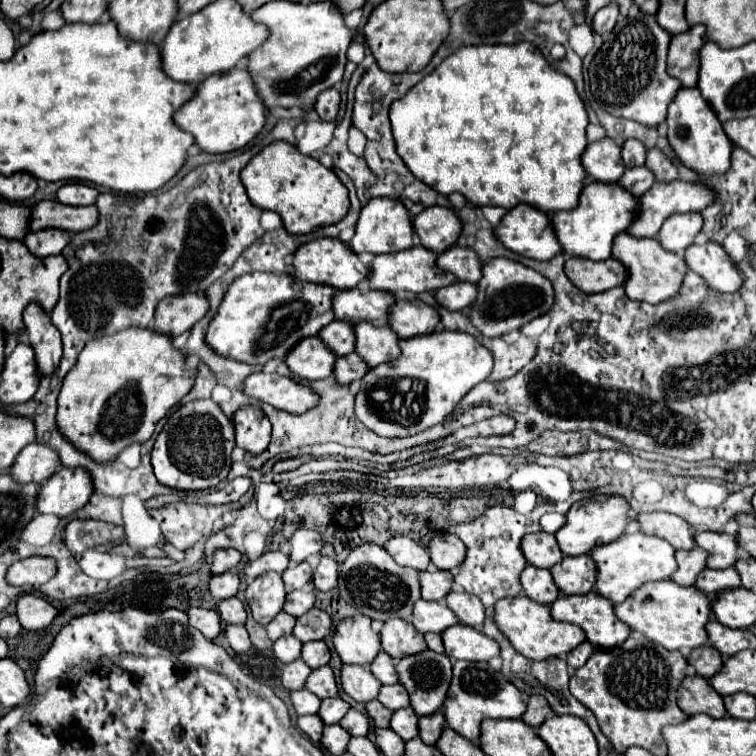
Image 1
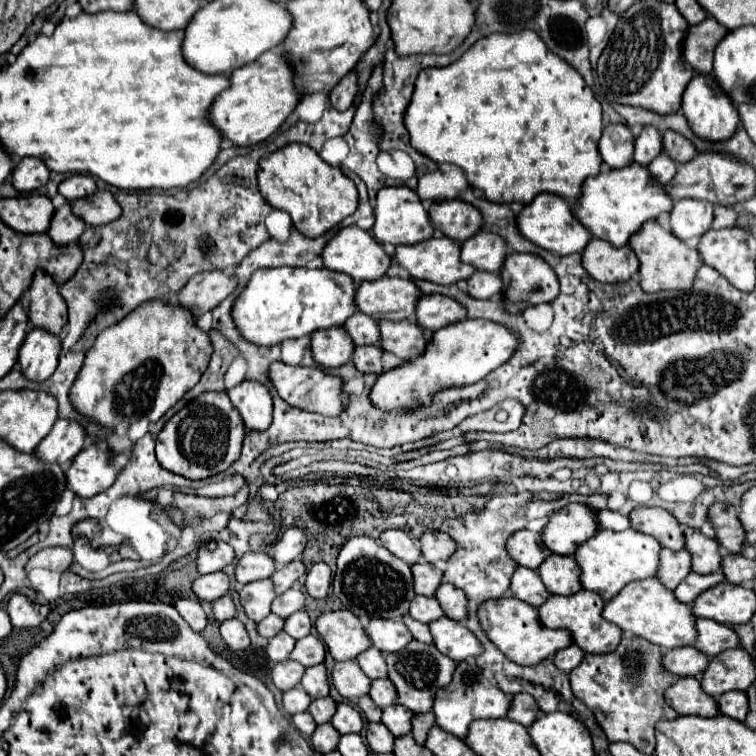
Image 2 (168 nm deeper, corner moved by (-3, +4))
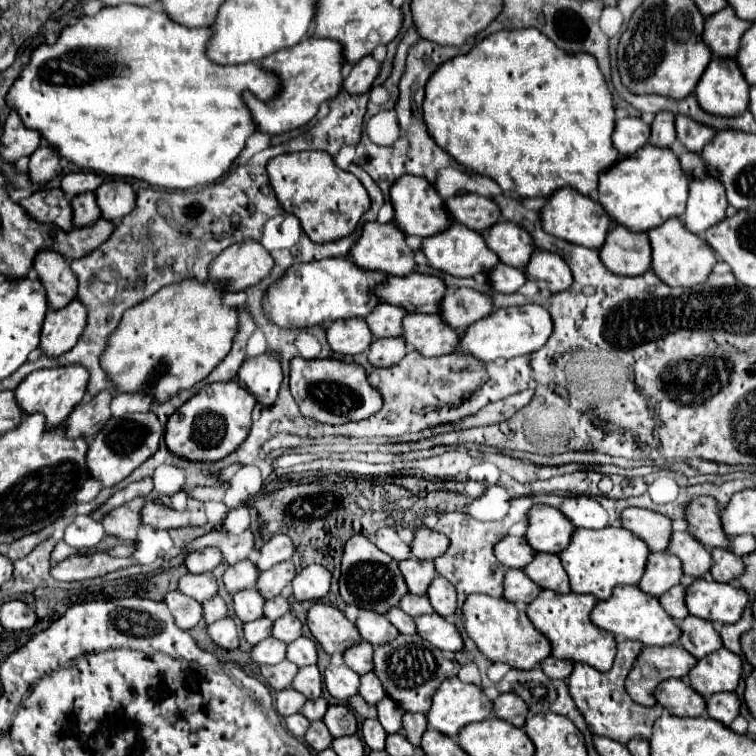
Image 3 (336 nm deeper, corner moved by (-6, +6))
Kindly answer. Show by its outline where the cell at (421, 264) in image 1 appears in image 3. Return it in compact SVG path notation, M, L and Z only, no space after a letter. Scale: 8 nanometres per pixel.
M452 223L446 231L422 239L420 251L426 255L428 265L432 269L454 275L454 277L474 277L476 273L482 273L482 271L488 273L498 263L496 253L486 247L482 235L460 223Z

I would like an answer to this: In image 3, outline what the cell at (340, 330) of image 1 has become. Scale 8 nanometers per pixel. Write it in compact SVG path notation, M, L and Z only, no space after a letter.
M380 303L376 309L370 311L370 315L364 317L364 321L368 323L368 329L372 331L374 339L400 337L402 335L402 317L404 315L406 315L406 311L402 307Z

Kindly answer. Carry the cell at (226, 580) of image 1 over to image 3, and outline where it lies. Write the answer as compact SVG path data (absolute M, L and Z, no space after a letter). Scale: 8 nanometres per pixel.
M188 573L188 575L184 575L180 579L178 589L184 595L196 599L198 603L204 603L204 601L212 599L218 593L218 583L216 583L216 579L214 579L212 573L202 573L202 575Z

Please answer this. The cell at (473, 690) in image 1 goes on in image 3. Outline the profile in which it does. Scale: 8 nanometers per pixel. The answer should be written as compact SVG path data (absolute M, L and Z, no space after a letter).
M452 677L436 689L432 697L432 709L426 717L430 727L436 731L456 737L468 723L494 717L492 699L486 697L480 685L464 683L458 677Z

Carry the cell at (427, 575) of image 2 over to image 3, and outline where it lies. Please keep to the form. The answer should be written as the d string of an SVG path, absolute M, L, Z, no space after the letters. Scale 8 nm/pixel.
M416 557L400 561L400 571L406 579L408 591L414 595L426 595L428 583L436 577L436 567L434 561L420 561Z

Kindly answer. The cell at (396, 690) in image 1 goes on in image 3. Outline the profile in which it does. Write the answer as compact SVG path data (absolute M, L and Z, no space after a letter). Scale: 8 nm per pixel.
M374 673L362 675L362 683L360 683L360 691L358 691L358 693L360 693L368 703L372 703L372 705L380 703L380 699L386 697L384 687L382 687L382 683L376 679Z

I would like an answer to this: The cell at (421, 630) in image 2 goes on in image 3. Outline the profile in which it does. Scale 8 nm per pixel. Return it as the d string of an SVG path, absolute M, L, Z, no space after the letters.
M392 607L392 611L386 615L390 619L390 623L406 635L416 635L416 623L410 615L404 615L404 611L400 611L400 607Z

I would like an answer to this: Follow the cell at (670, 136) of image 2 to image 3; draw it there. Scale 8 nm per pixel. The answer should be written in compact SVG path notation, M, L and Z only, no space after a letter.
M684 115L676 117L676 137L692 153L700 153L712 141L714 135L716 131L710 127L704 127Z

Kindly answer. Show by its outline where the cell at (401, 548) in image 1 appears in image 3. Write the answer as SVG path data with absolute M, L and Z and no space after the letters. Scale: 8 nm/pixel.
M382 527L378 533L376 533L376 547L382 549L384 553L392 555L396 561L402 561L402 559L408 559L412 553L410 553L410 545L406 545L404 541L400 541L398 533L392 529L392 527Z

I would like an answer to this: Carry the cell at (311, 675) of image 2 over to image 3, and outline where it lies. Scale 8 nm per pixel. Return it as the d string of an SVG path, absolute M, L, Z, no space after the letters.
M316 665L302 667L296 675L296 679L292 681L292 687L296 691L300 691L302 695L306 695L308 699L318 699L322 695L322 675L320 675L318 667Z

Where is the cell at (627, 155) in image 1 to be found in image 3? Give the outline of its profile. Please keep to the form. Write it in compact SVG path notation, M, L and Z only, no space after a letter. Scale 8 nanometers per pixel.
M660 111L652 125L650 125L652 133L650 133L650 145L656 145L656 147L664 147L668 149L674 139L676 139L676 131L674 131L674 115L672 113L666 113L666 111Z

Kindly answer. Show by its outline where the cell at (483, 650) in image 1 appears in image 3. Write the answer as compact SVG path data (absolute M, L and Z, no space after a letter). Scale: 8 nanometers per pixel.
M436 613L432 615L420 615L414 619L418 627L418 635L426 641L430 641L434 647L450 653L458 653L464 649L462 635L458 633L456 625Z

